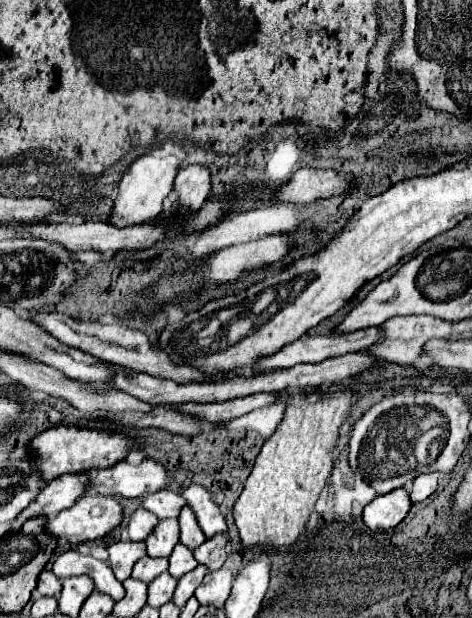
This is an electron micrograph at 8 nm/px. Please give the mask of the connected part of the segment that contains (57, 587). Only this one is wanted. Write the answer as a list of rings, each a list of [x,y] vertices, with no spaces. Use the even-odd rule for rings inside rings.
[[[43,570],[39,574],[37,590],[39,590],[41,596],[53,596],[53,598],[57,598],[59,592],[61,592],[61,580],[51,570]]]

